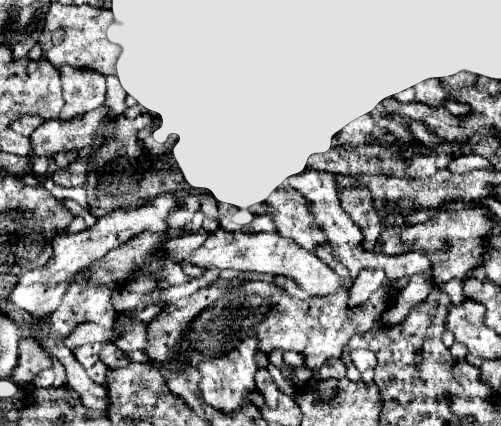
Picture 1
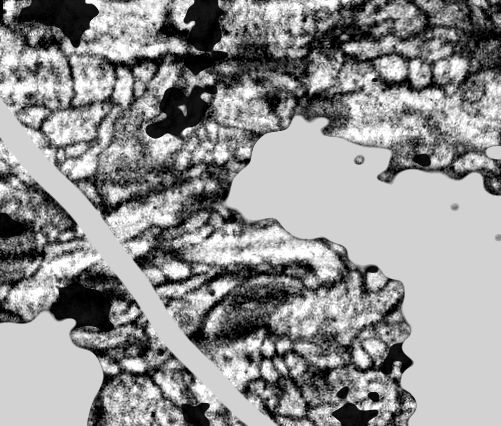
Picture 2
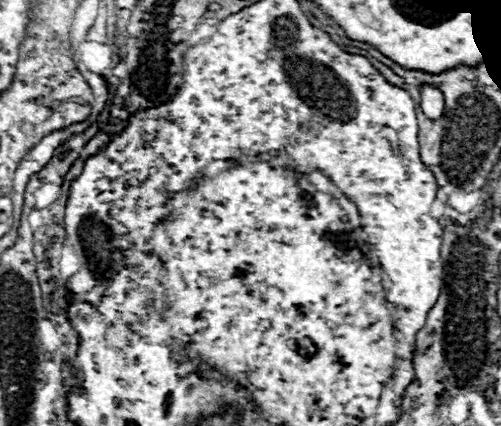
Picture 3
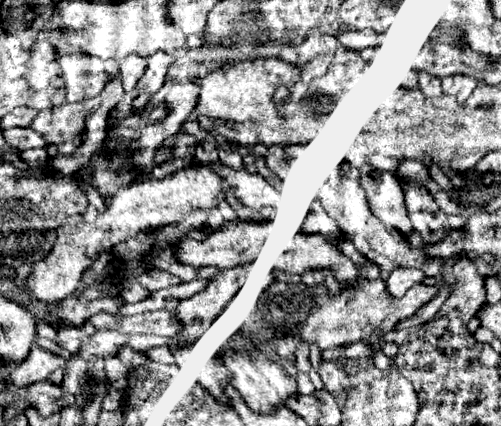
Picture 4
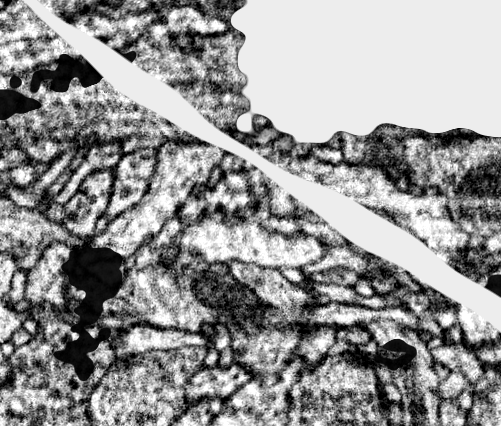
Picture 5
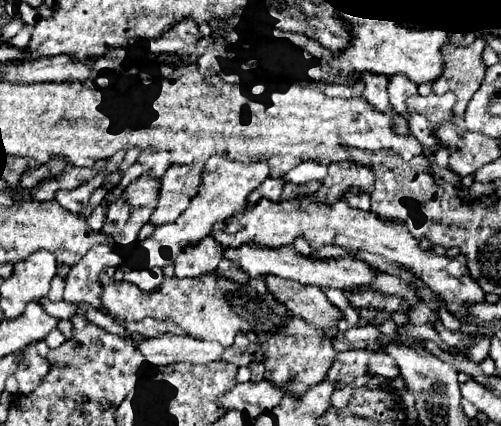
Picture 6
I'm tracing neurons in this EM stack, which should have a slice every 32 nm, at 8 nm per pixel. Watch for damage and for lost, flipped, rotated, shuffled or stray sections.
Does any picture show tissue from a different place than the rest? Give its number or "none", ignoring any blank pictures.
3

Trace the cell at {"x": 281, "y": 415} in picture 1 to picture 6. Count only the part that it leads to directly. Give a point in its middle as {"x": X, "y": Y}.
{"x": 252, "y": 399}

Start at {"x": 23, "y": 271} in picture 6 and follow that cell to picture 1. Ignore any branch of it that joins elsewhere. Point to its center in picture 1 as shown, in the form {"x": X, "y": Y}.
{"x": 500, "y": 316}

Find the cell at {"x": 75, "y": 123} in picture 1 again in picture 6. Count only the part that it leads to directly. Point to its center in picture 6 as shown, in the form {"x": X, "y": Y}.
{"x": 469, "y": 152}

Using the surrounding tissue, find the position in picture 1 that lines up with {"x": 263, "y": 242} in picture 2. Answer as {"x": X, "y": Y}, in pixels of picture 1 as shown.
{"x": 253, "y": 251}

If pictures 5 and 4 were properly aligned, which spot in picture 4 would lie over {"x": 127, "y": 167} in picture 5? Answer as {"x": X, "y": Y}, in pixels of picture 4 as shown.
{"x": 385, "y": 182}

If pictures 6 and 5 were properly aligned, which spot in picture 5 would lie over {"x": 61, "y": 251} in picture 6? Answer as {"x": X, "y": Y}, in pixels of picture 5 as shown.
{"x": 21, "y": 250}

